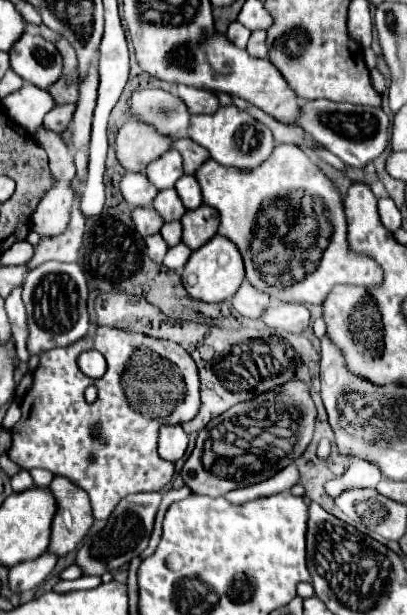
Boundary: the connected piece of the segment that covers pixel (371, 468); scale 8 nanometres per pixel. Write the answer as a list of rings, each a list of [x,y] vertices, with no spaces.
[[[356,457],[354,463],[350,465],[350,469],[346,471],[346,475],[340,477],[340,479],[328,481],[324,485],[324,491],[330,497],[336,498],[338,493],[342,493],[344,489],[350,489],[350,487],[376,487],[376,483],[380,481],[380,477],[382,477],[380,467],[374,461]]]

